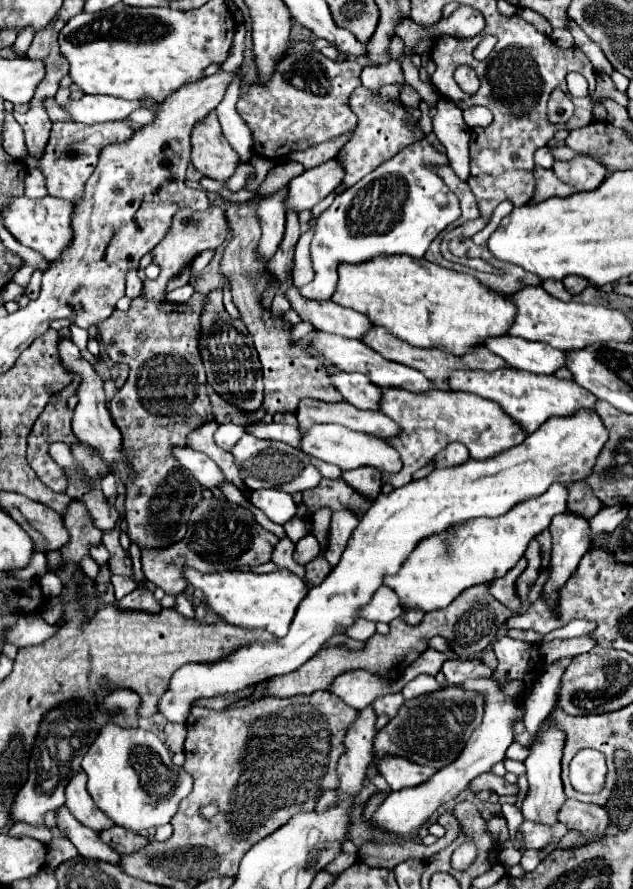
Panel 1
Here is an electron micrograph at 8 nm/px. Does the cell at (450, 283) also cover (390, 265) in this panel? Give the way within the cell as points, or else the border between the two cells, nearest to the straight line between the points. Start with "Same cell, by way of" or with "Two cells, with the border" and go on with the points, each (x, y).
Same cell, by way of (418, 275)

